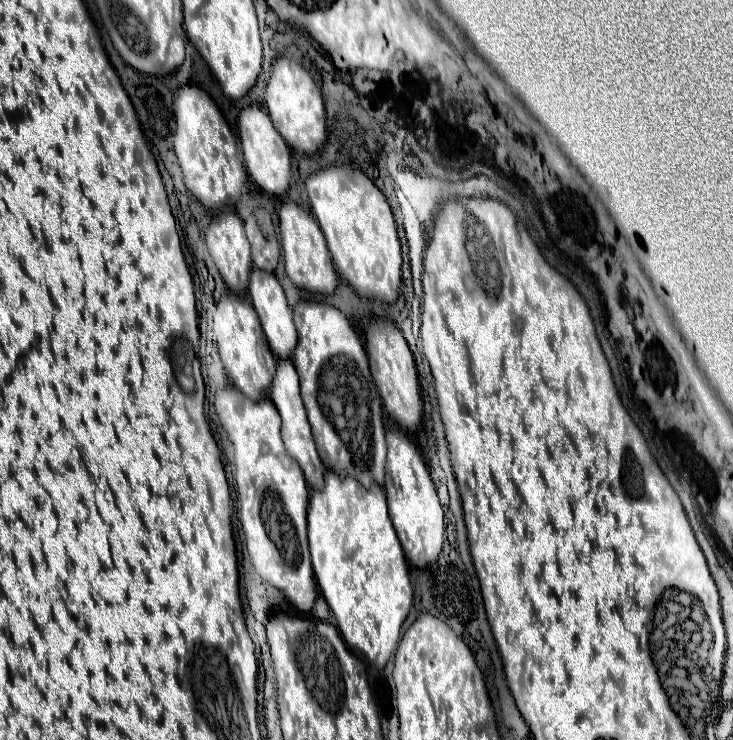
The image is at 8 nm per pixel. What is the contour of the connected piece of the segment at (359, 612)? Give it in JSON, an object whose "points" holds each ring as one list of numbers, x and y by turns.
{"points":[[328,470,324,476,324,486,320,490,312,488,310,492,308,542,316,580,338,620,342,638,352,650,362,652,370,660,370,664,384,668,398,648,400,630,410,612,414,590,410,584,408,562,404,558,394,526,390,524,386,494,382,486,378,486,378,492,372,492,352,476,338,476,338,472]]}

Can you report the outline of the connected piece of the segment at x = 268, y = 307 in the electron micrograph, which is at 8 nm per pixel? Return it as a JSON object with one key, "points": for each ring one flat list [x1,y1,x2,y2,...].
{"points":[[252,268,250,272,250,298,260,316,270,350,278,358,290,358,296,344,296,328,286,294,274,274]]}

